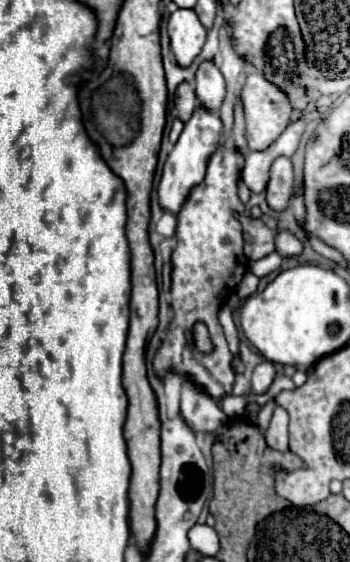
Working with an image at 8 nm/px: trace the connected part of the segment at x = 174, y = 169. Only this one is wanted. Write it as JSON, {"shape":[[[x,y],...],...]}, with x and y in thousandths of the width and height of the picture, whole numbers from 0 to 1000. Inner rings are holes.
{"shape":[[[569,190],[551,208],[529,219],[529,230],[511,244],[511,251],[500,254],[494,269],[483,272],[477,286],[471,286],[471,297],[466,297],[466,311],[460,311],[460,322],[454,322],[454,365],[506,383],[511,372],[523,368],[540,340],[569,329],[580,322],[580,311],[586,311],[586,297],[591,297],[591,286],[603,279],[603,272],[620,265],[626,258],[626,237],[631,237],[631,212],[591,198],[586,190]]]}

